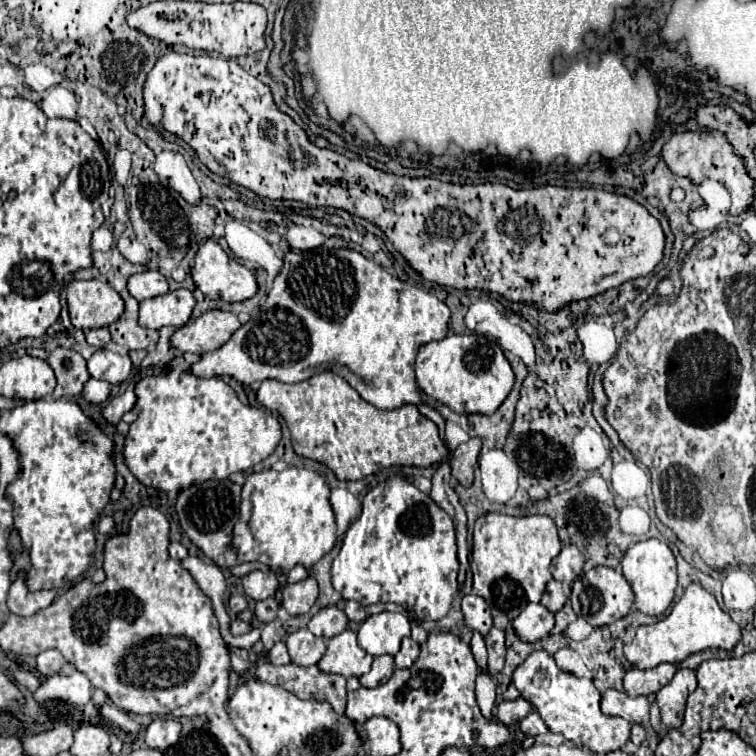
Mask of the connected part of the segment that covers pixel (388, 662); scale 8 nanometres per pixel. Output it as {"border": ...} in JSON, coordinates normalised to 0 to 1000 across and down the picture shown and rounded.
{"border":[[[503,866],[495,872],[492,885],[476,896],[479,909],[500,909],[503,903],[513,901],[521,888],[521,869],[519,866]]]}

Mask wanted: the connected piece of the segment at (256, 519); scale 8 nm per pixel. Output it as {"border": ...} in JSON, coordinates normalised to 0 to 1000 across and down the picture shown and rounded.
{"border":[[[381,618],[376,623],[331,626],[320,644],[317,687],[310,694],[315,739],[344,742],[360,755],[381,758],[392,745],[405,753],[431,734],[444,716],[444,692],[431,636],[410,620]]]}

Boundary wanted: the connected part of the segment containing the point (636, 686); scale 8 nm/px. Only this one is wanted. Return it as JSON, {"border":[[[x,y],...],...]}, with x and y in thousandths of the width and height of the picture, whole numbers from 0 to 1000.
{"border":[[[873,877],[870,882],[857,885],[857,888],[836,882],[825,893],[825,914],[836,922],[870,917],[878,906],[886,903],[892,890],[894,890],[894,880],[889,877]]]}

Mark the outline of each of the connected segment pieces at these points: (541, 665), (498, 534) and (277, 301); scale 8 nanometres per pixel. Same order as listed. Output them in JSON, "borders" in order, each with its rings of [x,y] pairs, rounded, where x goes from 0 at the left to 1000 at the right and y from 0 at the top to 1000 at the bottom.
{"borders":[[[[720,858],[704,861],[704,866],[698,866],[698,872],[683,882],[677,903],[690,917],[690,922],[701,927],[704,935],[709,935],[709,940],[730,970],[741,970],[751,980],[778,988],[788,999],[802,999],[807,993],[823,991],[833,978],[833,956],[828,951],[802,948],[794,940],[796,919],[786,909],[786,903],[780,898],[743,888],[735,880],[733,869],[725,866]]],[[[643,679],[632,684],[624,716],[627,784],[646,798],[653,816],[669,813],[672,819],[680,819],[698,798],[714,795],[722,771],[730,766],[728,745],[741,726],[735,694],[722,681],[677,684]]],[[[421,327],[413,332],[381,332],[376,340],[376,353],[365,364],[352,403],[341,411],[341,417],[323,427],[296,459],[270,467],[265,478],[251,483],[249,491],[267,501],[307,499],[320,509],[333,509],[349,501],[389,507],[426,493],[442,480],[450,480],[489,509],[489,520],[479,525],[500,541],[524,541],[534,533],[558,536],[548,499],[548,470],[558,456],[590,446],[593,422],[595,409],[577,390],[529,372],[474,332],[434,327]]]]}

